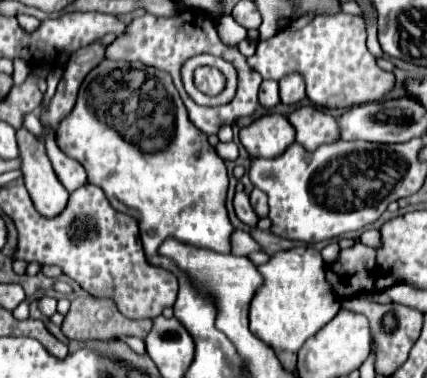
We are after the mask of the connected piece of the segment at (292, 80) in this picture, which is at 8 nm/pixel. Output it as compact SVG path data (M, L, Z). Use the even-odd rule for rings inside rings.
M291 72L279 80L279 94L283 104L299 104L305 98L305 82L303 76Z

